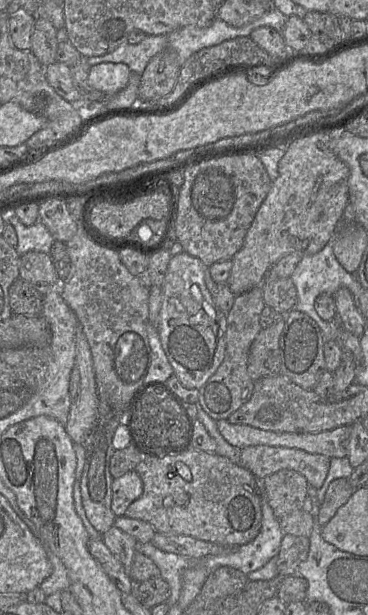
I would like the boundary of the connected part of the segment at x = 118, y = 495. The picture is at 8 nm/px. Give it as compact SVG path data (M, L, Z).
M135 471L116 478L112 483L111 509L116 517L125 515L129 505L143 493L143 482Z

